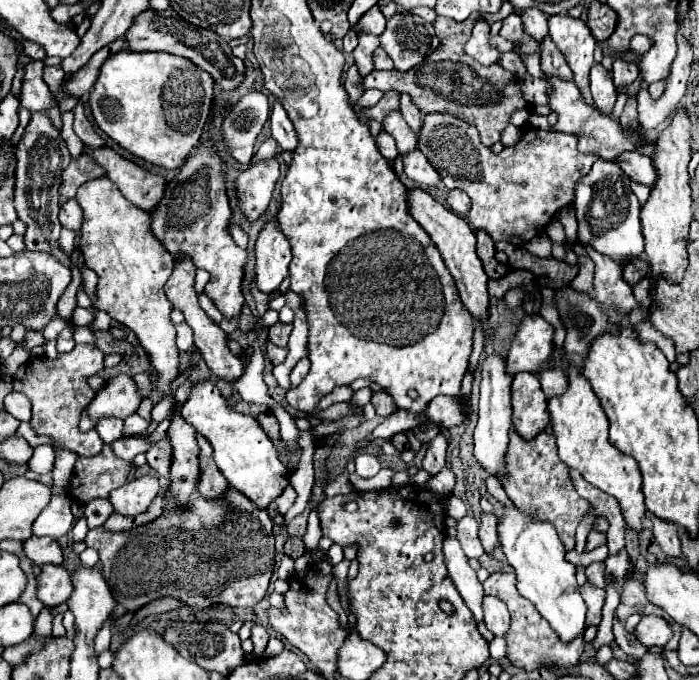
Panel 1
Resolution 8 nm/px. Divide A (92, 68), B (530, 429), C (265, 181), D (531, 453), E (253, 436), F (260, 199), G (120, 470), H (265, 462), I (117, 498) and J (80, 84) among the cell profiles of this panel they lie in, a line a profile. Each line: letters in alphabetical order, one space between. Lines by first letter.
A J
B
C F
D
E H
G
I

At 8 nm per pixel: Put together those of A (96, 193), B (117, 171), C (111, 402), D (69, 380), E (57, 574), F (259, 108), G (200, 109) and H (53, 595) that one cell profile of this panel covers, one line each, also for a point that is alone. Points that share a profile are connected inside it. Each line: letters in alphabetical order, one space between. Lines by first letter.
A
B
C
D
E H
F
G

